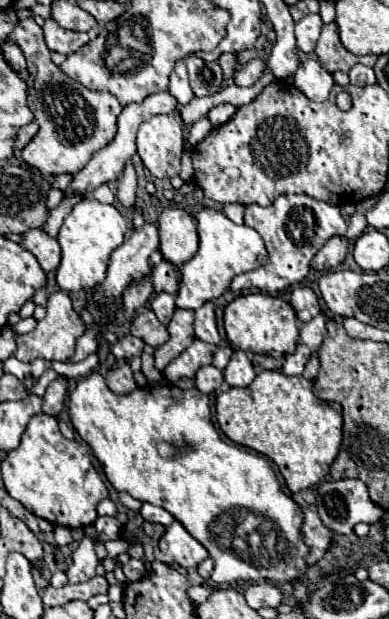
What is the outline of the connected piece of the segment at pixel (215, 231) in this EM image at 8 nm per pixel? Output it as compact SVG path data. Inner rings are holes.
M202 208L196 214L196 228L200 236L200 248L194 254L194 258L190 258L180 268L182 282L176 296L176 308L186 308L186 310L196 310L204 302L218 298L230 286L234 276L260 268L268 260L262 236L246 224L234 224L216 208Z

